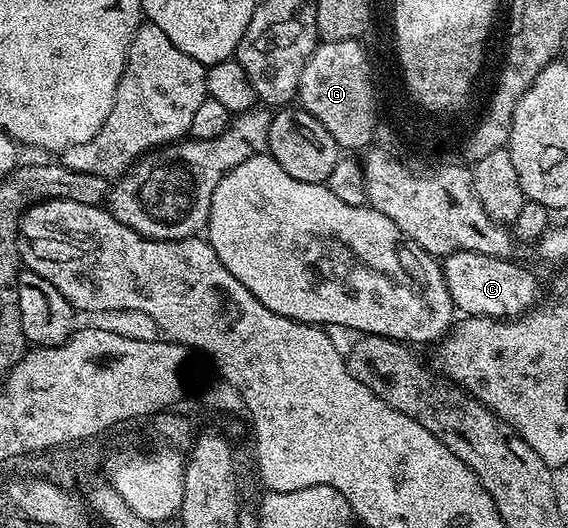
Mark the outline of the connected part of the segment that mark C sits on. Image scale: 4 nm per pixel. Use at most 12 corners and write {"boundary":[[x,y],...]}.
{"boundary":[[455,251],[440,267],[454,306],[512,319],[539,301],[513,259]]}

